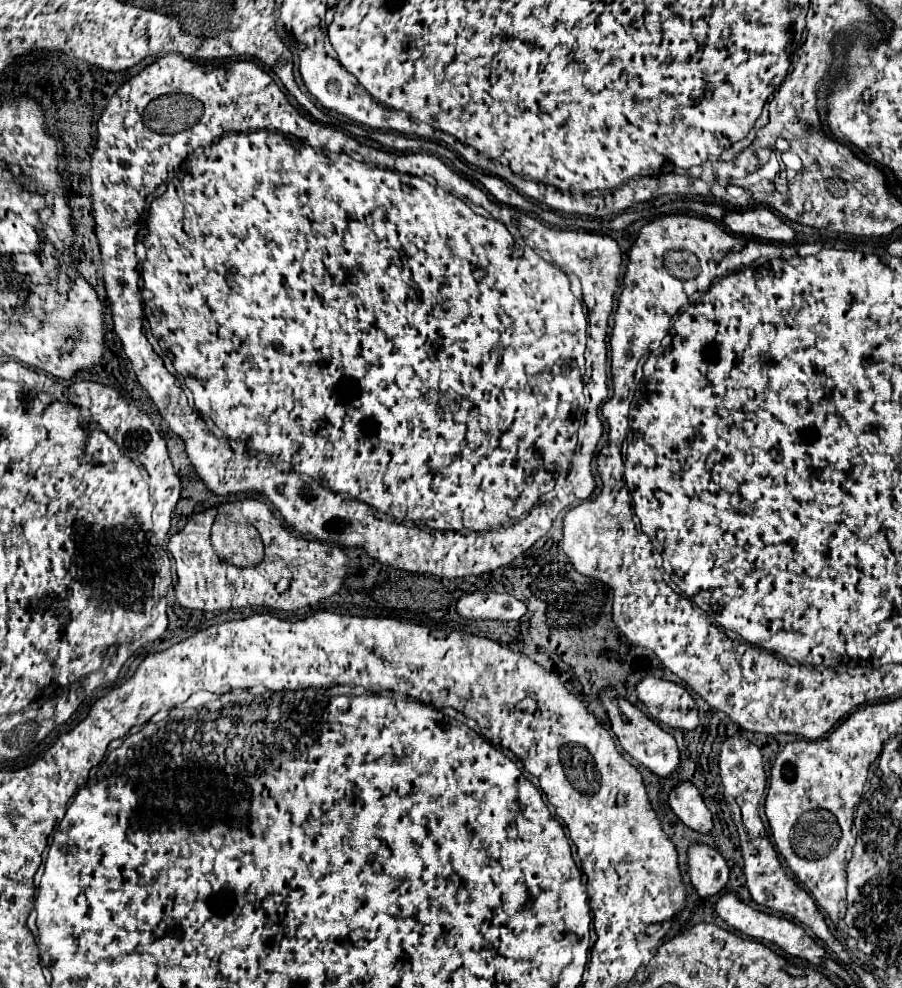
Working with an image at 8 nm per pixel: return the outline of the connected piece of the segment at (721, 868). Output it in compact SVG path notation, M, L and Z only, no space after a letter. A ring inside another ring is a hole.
M691 843L687 849L687 873L701 897L719 893L729 881L729 867L721 853L705 843Z

